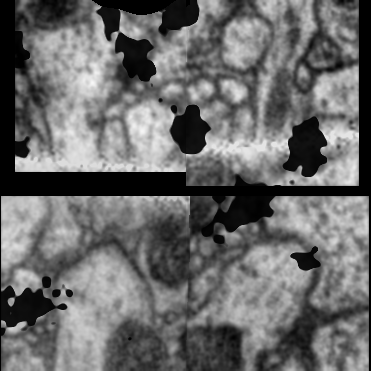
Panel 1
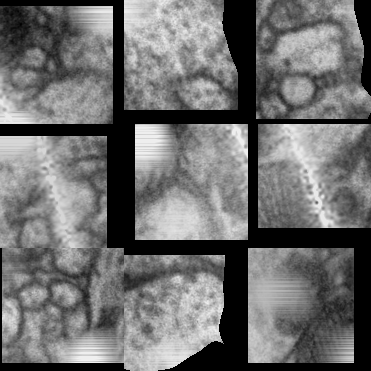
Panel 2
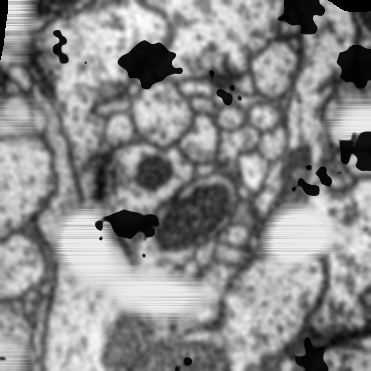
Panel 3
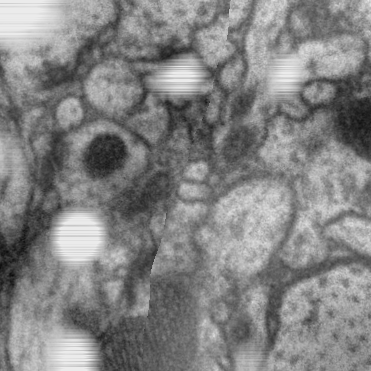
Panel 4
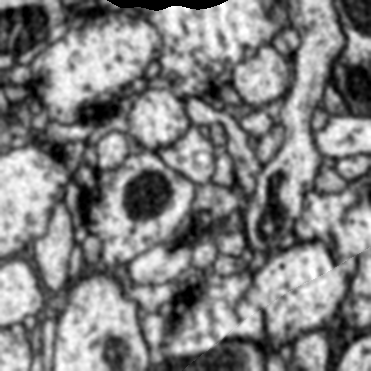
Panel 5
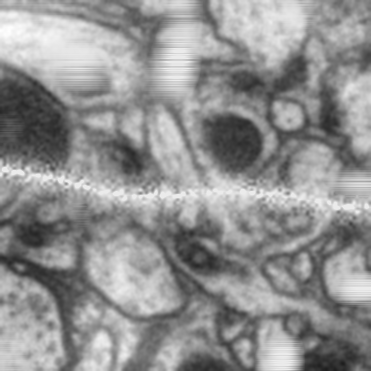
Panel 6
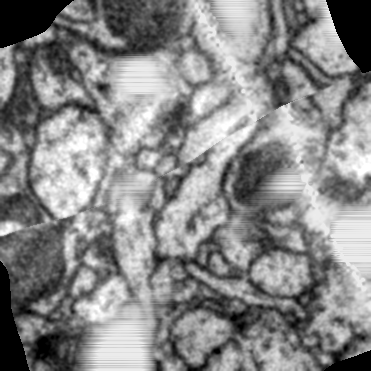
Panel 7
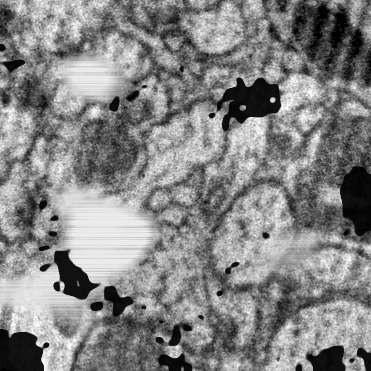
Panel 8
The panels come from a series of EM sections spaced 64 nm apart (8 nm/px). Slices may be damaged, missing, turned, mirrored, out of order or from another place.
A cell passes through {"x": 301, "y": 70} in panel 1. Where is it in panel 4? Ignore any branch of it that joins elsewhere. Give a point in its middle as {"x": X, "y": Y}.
{"x": 286, "y": 42}

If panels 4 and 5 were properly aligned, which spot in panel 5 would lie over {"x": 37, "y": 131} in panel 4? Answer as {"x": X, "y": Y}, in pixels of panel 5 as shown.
{"x": 81, "y": 167}

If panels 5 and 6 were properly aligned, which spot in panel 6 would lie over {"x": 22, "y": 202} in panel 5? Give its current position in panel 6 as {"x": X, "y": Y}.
{"x": 252, "y": 19}

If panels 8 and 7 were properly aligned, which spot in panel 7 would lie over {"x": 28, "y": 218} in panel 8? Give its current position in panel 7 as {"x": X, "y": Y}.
{"x": 276, "y": 90}

